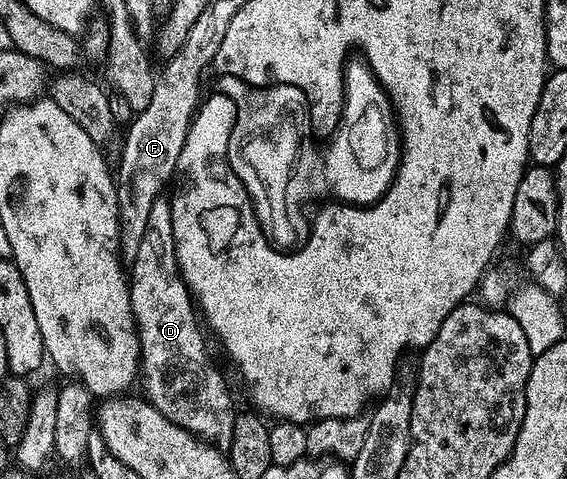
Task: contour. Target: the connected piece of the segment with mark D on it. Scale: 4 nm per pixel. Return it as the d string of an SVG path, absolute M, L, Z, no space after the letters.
M149 252L149 256L141 256L141 260L134 260L128 269L127 279L129 281L129 297L131 298L131 308L133 310L133 322L137 330L137 337L141 343L141 367L139 369L139 376L143 384L145 380L144 399L153 404L155 410L159 411L160 414L165 415L166 418L179 427L183 427L187 431L192 432L194 436L200 437L202 440L216 442L221 446L228 445L229 439L233 436L233 417L235 415L233 396L229 393L229 388L225 385L225 380L221 377L220 370L209 361L209 352L205 349L204 338L201 337L202 325L199 323L199 316L195 311L195 301L189 291L189 287L185 285L185 281L179 284L165 284L165 276L161 276L161 264L157 264L157 252Z

